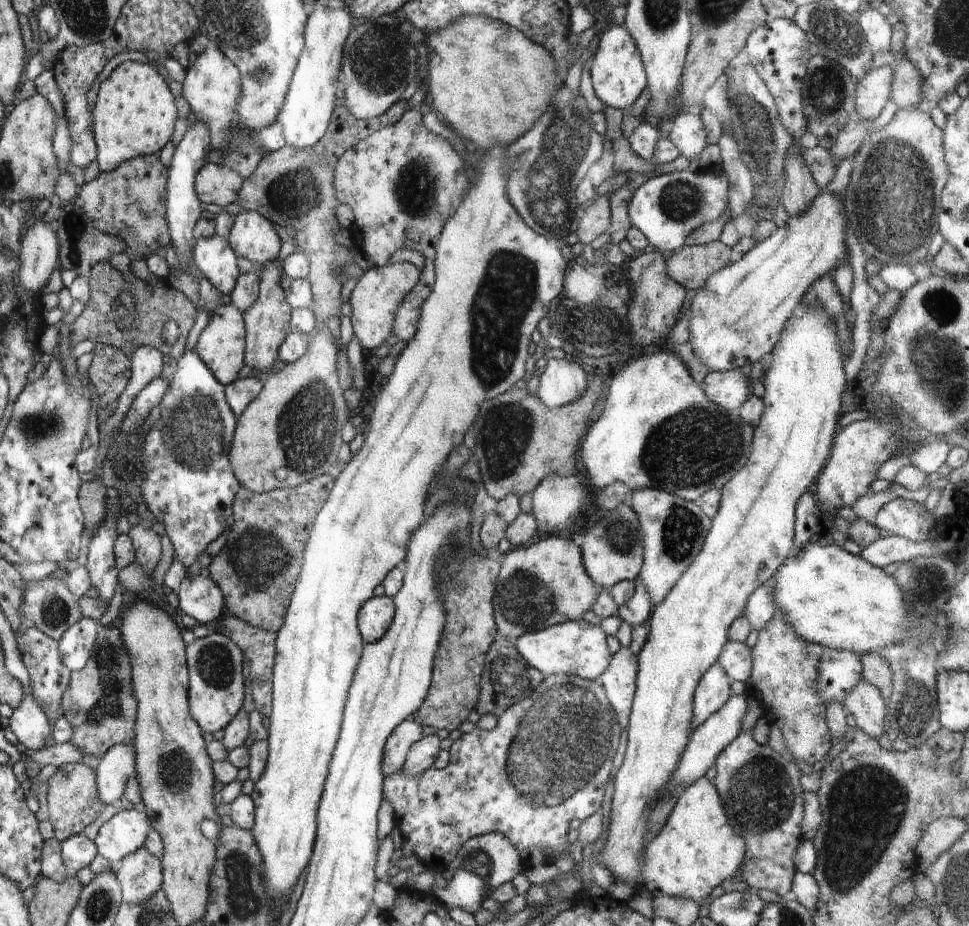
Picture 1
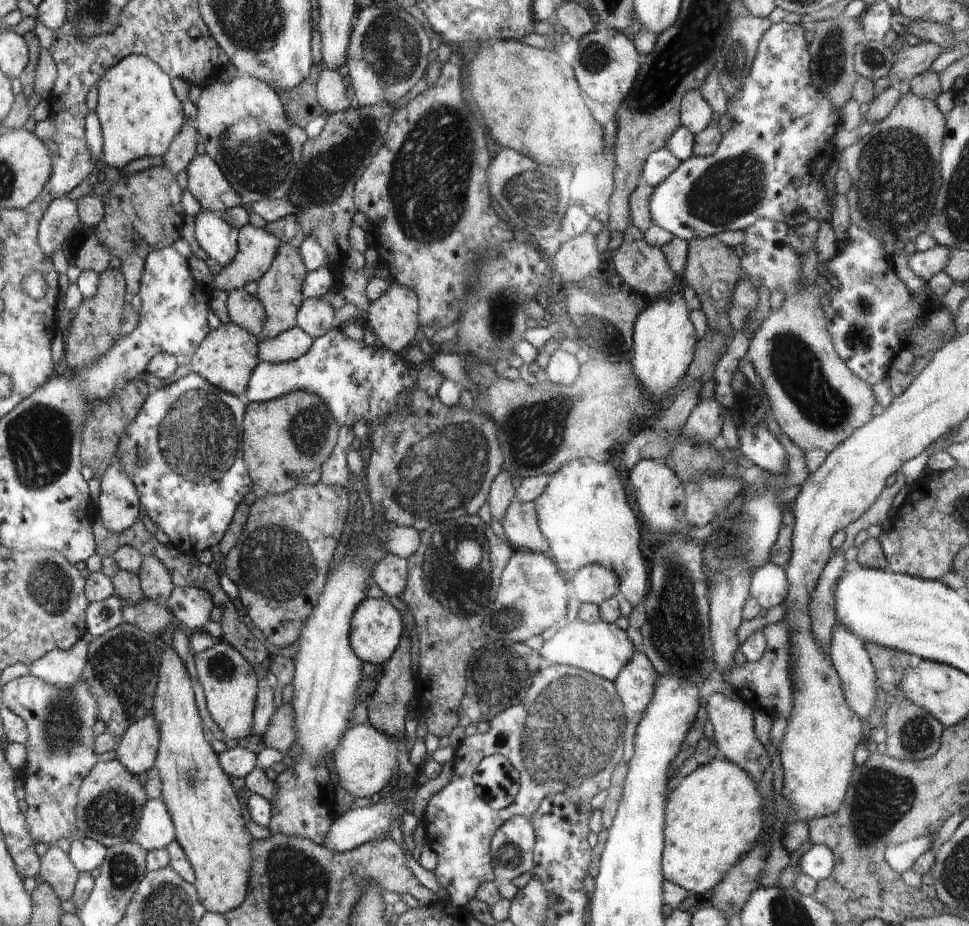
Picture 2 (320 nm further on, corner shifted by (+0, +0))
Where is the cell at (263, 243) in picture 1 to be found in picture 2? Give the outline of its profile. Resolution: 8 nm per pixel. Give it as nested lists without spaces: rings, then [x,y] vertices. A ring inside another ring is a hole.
[[[246,224],[239,229],[239,253],[231,265],[215,276],[213,286],[223,292],[231,292],[252,280],[258,281],[272,265],[274,254],[278,253],[278,240],[258,228]]]

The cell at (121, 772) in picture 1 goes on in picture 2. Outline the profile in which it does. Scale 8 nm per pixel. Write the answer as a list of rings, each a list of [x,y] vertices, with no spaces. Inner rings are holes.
[[[152,713],[132,725],[119,739],[116,759],[132,776],[139,777],[154,766],[159,753],[160,729]]]

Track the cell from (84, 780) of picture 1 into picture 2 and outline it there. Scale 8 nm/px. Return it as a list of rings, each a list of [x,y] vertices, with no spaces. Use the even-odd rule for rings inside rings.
[[[117,759],[98,762],[80,786],[75,809],[76,826],[83,837],[95,839],[104,847],[132,841],[146,802],[145,788]]]

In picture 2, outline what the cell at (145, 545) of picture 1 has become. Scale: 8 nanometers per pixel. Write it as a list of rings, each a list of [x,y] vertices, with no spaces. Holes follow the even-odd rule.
[[[146,554],[138,574],[145,599],[167,607],[168,598],[176,587],[173,585],[166,566],[154,554]]]

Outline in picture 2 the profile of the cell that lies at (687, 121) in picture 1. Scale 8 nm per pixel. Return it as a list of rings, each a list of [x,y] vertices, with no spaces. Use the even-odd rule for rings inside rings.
[[[690,90],[688,94],[684,94],[679,107],[679,116],[681,125],[690,134],[694,136],[703,132],[711,124],[712,114],[713,111],[699,90]]]

